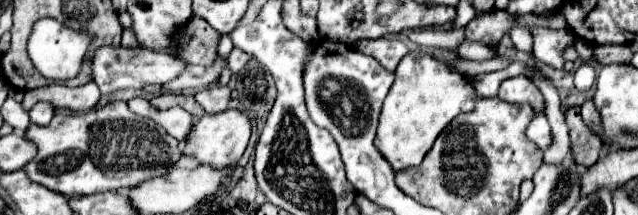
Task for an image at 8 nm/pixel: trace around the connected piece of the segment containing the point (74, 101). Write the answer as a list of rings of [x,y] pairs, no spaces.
[[[93,81],[74,88],[54,83],[42,88],[25,90],[22,105],[29,111],[37,102],[45,101],[50,102],[55,109],[66,108],[77,113],[95,108],[100,97],[100,90]]]

